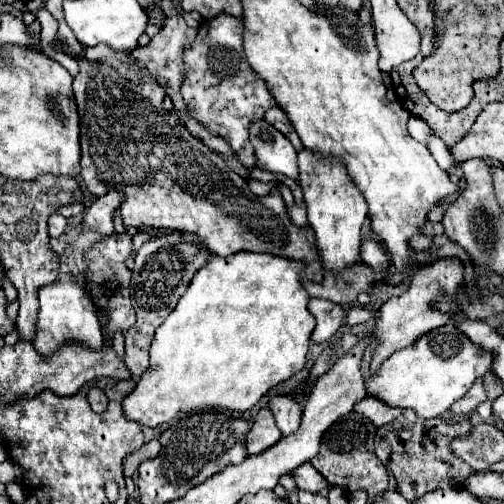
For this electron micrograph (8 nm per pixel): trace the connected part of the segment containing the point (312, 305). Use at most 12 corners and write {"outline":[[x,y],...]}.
{"outline":[[310,298],[316,320],[312,342],[324,342],[342,326],[342,306]]}

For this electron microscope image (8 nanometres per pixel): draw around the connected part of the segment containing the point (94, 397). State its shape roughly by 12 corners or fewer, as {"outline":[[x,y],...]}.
{"outline":[[98,386],[88,390],[94,412],[102,412],[108,406],[104,390]]}

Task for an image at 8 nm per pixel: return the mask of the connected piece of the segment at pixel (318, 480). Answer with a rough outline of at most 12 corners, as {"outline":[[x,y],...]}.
{"outline":[[310,462],[292,472],[300,490],[320,492],[328,482]]}

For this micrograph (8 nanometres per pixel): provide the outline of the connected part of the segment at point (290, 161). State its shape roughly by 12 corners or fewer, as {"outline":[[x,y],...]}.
{"outline":[[264,118],[250,124],[256,168],[298,178],[296,150]]}

